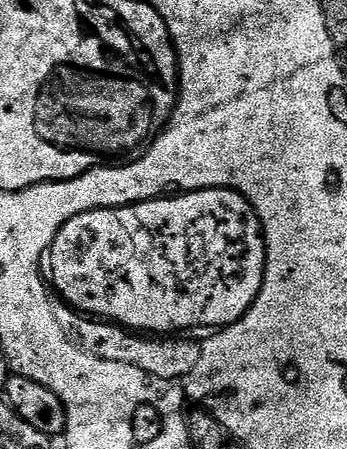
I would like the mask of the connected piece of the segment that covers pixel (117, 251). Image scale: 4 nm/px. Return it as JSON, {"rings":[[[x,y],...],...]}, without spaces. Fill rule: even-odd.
{"rings":[[[227,188],[193,190],[177,193],[175,196],[164,196],[156,206],[139,206],[138,210],[137,213],[117,211],[116,214],[84,215],[84,218],[77,218],[72,225],[64,225],[60,242],[56,242],[56,280],[60,282],[60,290],[64,290],[64,294],[68,294],[72,302],[80,302],[80,306],[88,306],[88,310],[100,310],[100,314],[112,314],[113,317],[120,318],[120,321],[145,330],[172,330],[172,326],[192,326],[192,322],[221,322],[225,327],[251,311],[264,283],[266,243],[260,215],[252,209],[243,194]]]}

